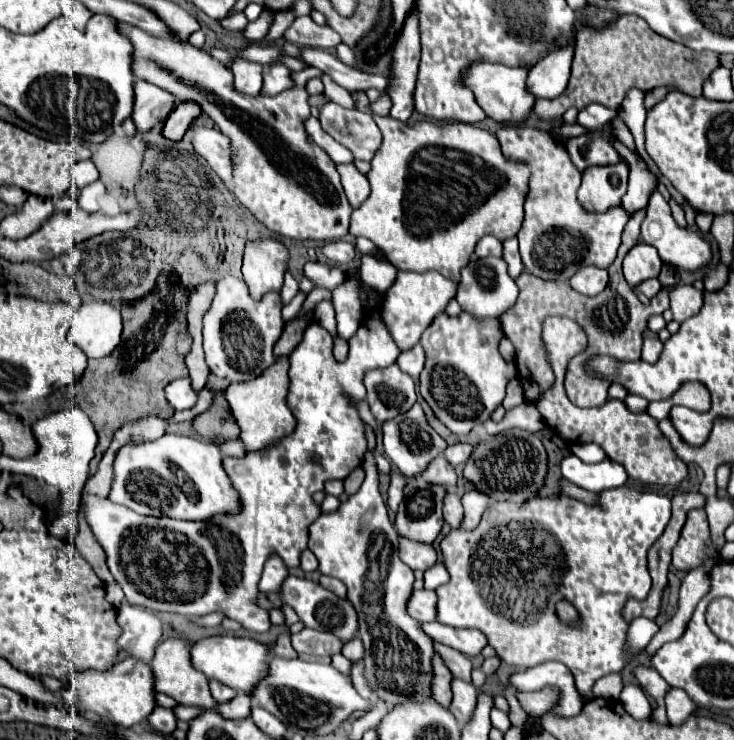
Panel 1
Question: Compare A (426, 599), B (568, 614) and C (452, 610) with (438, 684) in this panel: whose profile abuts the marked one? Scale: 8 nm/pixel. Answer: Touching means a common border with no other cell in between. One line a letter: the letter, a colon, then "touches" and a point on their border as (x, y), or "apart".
A: apart
B: apart
C: apart

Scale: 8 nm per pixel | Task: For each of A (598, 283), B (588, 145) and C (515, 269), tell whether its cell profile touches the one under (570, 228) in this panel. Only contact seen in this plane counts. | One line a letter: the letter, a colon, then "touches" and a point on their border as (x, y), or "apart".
A: touches (585, 266)
B: touches (571, 160)
C: touches (519, 253)

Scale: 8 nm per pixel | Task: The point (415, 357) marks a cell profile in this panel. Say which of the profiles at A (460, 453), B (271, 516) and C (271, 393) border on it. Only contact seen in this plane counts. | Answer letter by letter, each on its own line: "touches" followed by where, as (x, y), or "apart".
A: apart
B: touches (404, 350)
C: apart

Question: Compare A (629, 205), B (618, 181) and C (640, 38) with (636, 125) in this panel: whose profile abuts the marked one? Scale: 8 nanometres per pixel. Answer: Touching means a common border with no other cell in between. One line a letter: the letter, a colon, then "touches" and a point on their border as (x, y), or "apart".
A: touches (647, 166)
B: apart
C: touches (626, 95)

